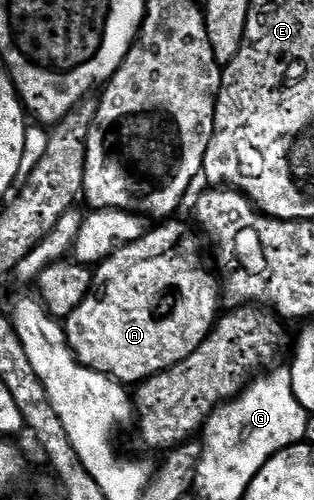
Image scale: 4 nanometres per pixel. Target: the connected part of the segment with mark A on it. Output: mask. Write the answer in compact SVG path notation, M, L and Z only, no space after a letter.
M166 220L147 229L140 240L122 246L112 256L97 263L94 283L80 308L64 319L66 339L72 352L88 368L115 378L123 384L141 384L153 374L180 364L210 335L220 317L220 278L202 259L202 242L193 225Z

